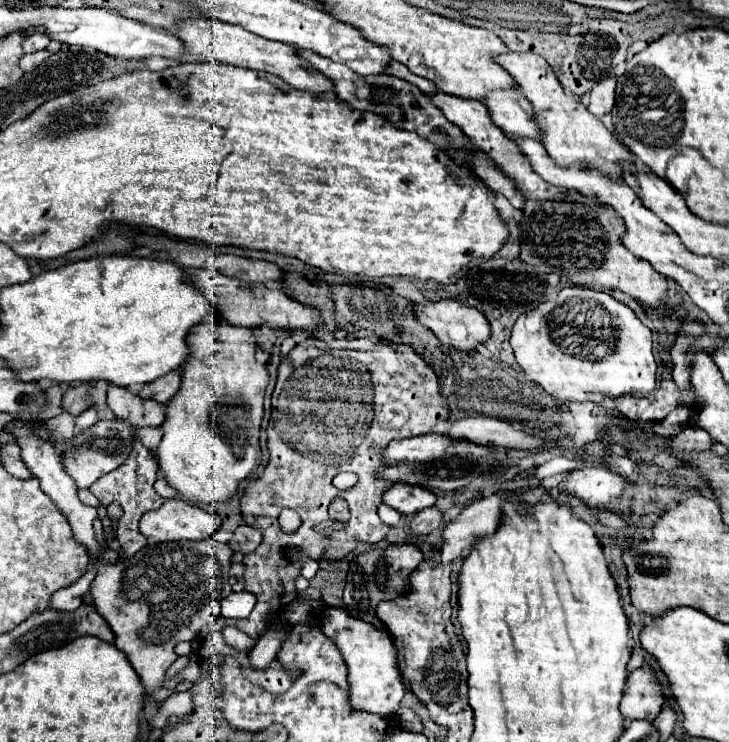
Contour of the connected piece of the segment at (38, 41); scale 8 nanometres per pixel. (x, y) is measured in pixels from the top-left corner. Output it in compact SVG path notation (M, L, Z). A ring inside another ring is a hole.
M28 35L26 41L22 41L22 51L24 53L42 51L42 49L46 49L48 43L50 43L50 39L46 35Z

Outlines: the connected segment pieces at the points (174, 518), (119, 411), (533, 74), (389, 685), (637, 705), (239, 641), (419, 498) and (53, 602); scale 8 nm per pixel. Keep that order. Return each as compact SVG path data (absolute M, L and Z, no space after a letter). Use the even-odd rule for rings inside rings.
M170 499L162 505L162 509L150 511L140 521L140 533L148 537L150 543L164 543L164 541L202 541L210 539L218 529L216 517L196 505L190 505L182 499Z
M110 385L108 389L108 407L118 419L130 423L136 429L160 427L164 421L164 405L152 399L140 399L118 385Z
M508 51L498 55L496 63L510 73L516 87L530 101L534 109L534 121L542 133L542 143L550 157L558 161L558 165L572 165L582 161L582 165L594 165L594 169L602 169L602 173L610 173L610 177L622 181L618 159L630 159L632 153L610 135L604 123L594 117L578 97L568 95L562 89L554 71L540 55Z
M332 607L322 613L322 631L340 649L342 659L348 667L348 687L350 687L348 695L352 709L376 713L382 717L394 715L400 707L406 687L394 661L394 643L390 641L386 629L370 629L364 621L350 617L346 609Z
M646 665L634 669L628 677L624 697L620 701L620 713L626 723L630 721L654 721L662 709L664 697L660 693L662 685L654 677L654 671Z
M234 627L224 629L224 639L234 649L250 649L254 645L254 641L250 641L250 637L246 637L246 633L238 633L238 629L234 629Z
M392 485L382 495L382 503L402 515L414 515L434 505L434 501L436 501L434 493L426 489L418 489L416 485Z
M90 567L88 571L70 587L60 589L50 597L50 609L58 611L74 611L82 605L82 595L90 589Z

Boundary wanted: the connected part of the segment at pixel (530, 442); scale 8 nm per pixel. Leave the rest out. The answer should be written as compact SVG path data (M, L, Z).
M466 417L460 421L452 421L446 435L452 439L466 439L476 445L510 447L524 451L532 451L538 445L542 445L538 437L516 429L508 421L492 417Z

